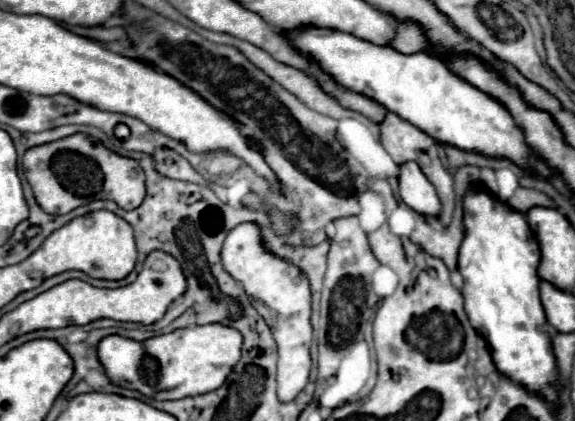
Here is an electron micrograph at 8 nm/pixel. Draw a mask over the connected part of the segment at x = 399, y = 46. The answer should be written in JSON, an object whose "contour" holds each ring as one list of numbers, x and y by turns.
{"contour":[[412,20,396,22,396,30,398,30,396,38,390,42,392,48,396,48,402,54,414,54,414,52,426,50,428,40,416,22,412,22]]}

